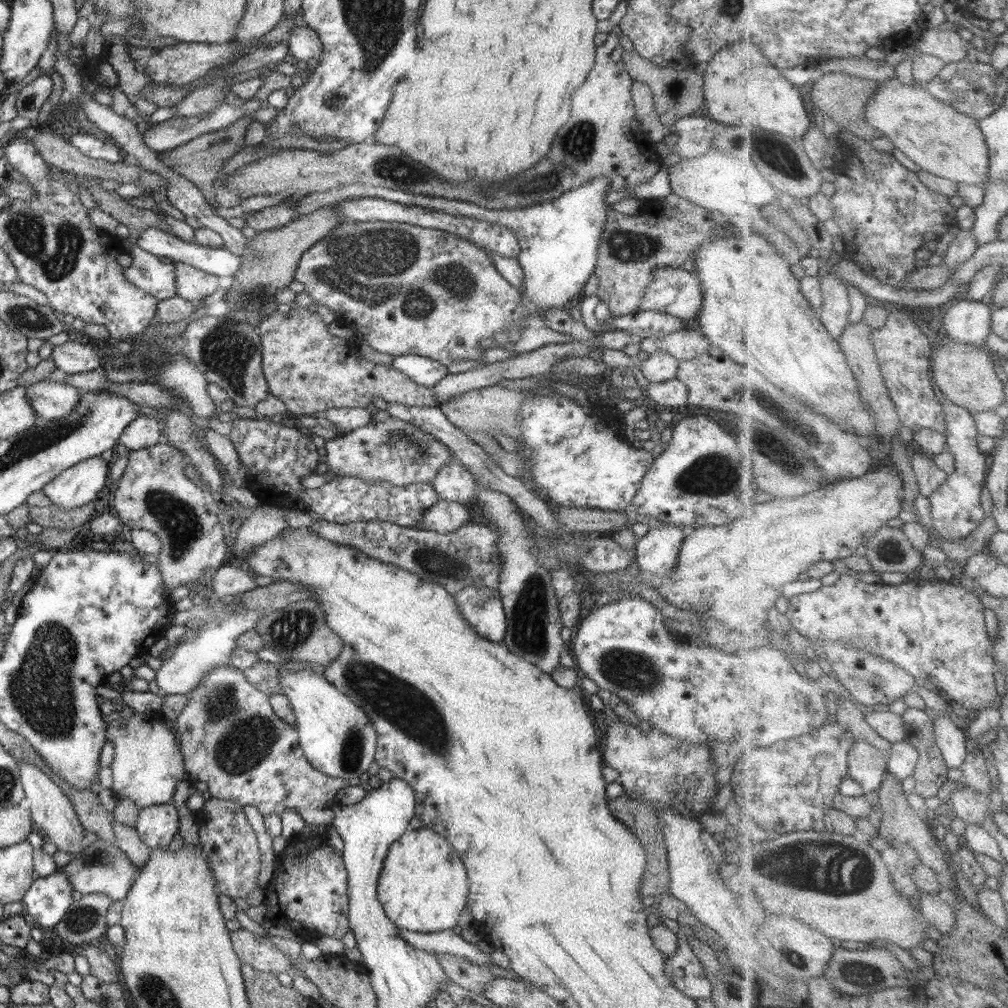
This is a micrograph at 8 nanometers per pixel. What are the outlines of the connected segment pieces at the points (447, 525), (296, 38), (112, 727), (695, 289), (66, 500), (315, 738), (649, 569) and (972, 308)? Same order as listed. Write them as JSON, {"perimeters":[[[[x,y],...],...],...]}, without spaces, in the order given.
{"perimeters":[[[[439,500],[422,515],[418,529],[441,534],[450,533],[469,523],[473,515],[471,506]]],[[[300,25],[292,31],[287,46],[289,55],[294,56],[298,61],[304,60],[313,64],[322,55],[322,43],[317,32],[306,25]]],[[[134,712],[129,718],[114,715],[108,720],[106,729],[108,742],[114,744],[113,761],[110,764],[113,776],[111,790],[116,799],[129,798],[139,809],[155,804],[173,803],[176,783],[186,779],[187,772],[183,763],[182,751],[174,730],[166,724],[159,712]]],[[[680,268],[653,271],[652,282],[640,301],[639,310],[653,310],[682,320],[695,318],[703,305],[703,292],[698,277]]],[[[94,456],[72,468],[64,469],[42,490],[52,505],[59,506],[62,510],[78,508],[96,500],[98,492],[109,480],[108,471],[108,463],[101,456]]],[[[277,668],[281,691],[292,705],[299,741],[307,761],[326,776],[337,779],[359,778],[370,768],[377,751],[377,732],[360,705],[330,684],[323,675]]],[[[673,524],[651,529],[636,542],[634,551],[639,570],[655,577],[671,577],[686,535],[687,531]]],[[[965,299],[955,305],[948,305],[943,323],[946,338],[972,346],[985,346],[994,331],[995,308],[990,300]]]]}

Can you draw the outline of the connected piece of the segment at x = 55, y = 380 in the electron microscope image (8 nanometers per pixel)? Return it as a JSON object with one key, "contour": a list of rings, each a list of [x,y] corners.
{"contour":[[[57,371],[42,382],[26,388],[28,403],[40,419],[46,421],[64,419],[76,409],[81,398],[80,389],[68,385]]]}

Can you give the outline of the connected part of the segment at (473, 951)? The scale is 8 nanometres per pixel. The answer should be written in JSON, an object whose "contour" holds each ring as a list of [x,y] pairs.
{"contour":[[[400,929],[400,937],[412,947],[424,952],[456,955],[482,967],[496,966],[492,963],[490,955],[480,950],[477,945],[466,942],[461,934],[456,934],[452,929],[428,934]]]}

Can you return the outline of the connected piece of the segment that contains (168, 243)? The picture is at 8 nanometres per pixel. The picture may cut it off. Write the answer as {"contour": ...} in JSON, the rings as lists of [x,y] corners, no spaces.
{"contour":[[[159,228],[139,231],[135,246],[154,256],[164,256],[172,263],[186,263],[217,277],[234,278],[241,267],[241,257],[225,248],[186,242]]]}

